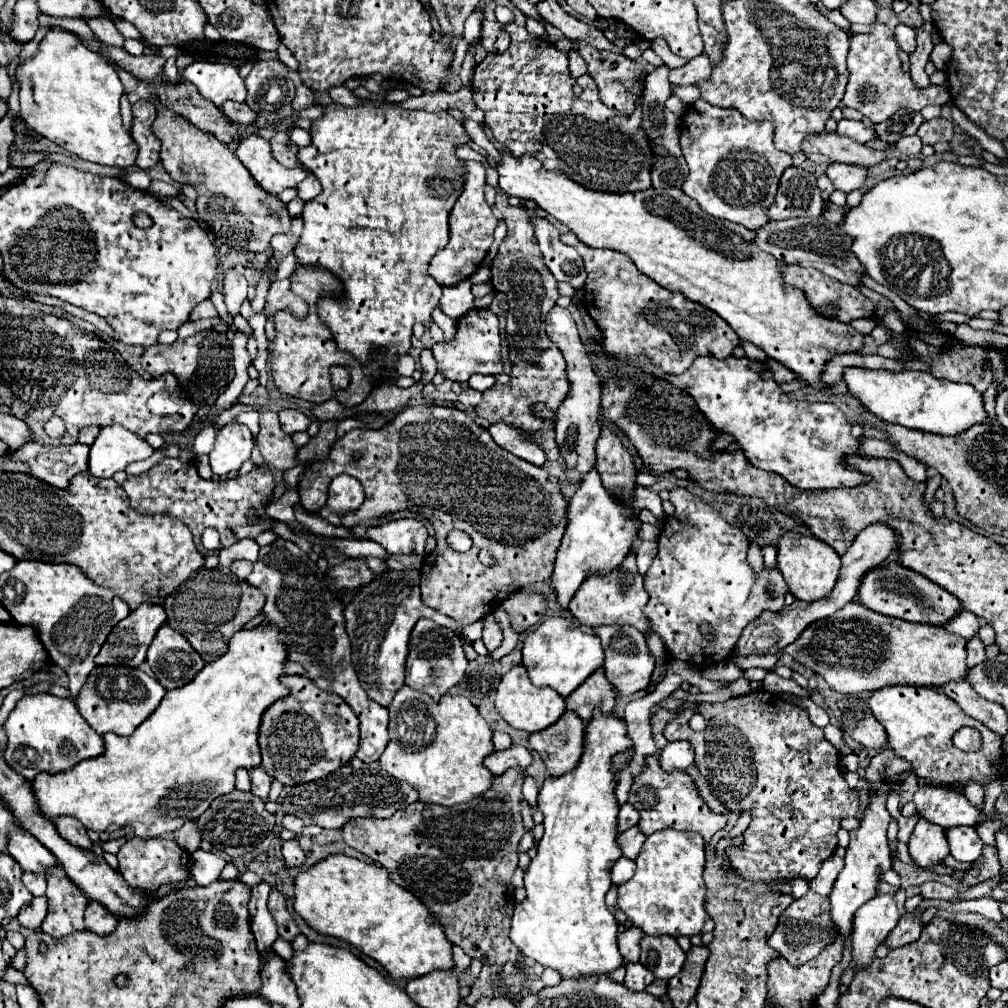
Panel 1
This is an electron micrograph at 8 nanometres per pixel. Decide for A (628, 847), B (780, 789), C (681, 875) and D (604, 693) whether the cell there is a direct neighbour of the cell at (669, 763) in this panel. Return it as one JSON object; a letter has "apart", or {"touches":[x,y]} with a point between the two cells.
{"A":"apart","B":{"touches":[689,743]},"C":"apart","D":"apart"}

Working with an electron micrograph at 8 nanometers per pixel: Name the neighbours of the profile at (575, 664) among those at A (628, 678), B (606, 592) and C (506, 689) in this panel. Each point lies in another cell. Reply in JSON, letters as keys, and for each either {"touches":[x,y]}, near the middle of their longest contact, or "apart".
{"A":{"touches":[601,648]},"B":{"touches":[574,620]},"C":{"touches":[538,685]}}

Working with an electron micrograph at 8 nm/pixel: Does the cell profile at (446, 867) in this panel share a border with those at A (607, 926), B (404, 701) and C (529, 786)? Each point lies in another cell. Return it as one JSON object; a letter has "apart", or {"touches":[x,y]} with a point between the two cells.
{"A":{"touches":[509,930]},"B":{"touches":[464,801]},"C":{"touches":[522,786]}}

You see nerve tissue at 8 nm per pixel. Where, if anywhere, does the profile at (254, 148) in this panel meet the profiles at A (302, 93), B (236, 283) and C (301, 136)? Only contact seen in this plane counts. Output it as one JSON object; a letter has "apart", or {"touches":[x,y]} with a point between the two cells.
{"A":"apart","B":"apart","C":"apart"}

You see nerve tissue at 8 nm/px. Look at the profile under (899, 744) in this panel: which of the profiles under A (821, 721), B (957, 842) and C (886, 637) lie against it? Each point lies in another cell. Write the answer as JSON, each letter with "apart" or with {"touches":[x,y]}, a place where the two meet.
{"A":"apart","B":"apart","C":{"touches":[906,685]}}

